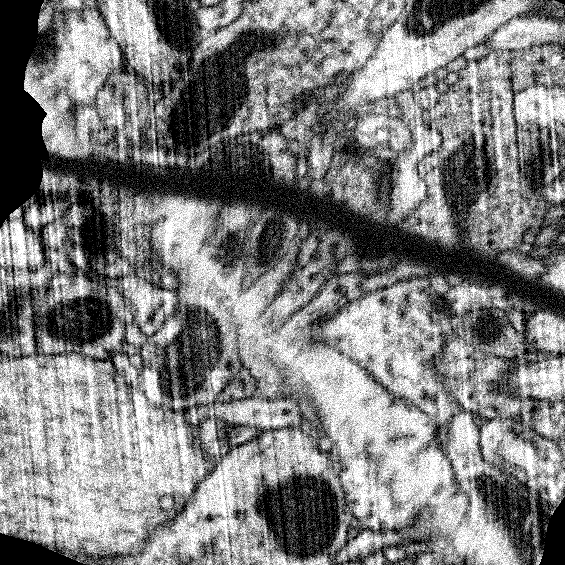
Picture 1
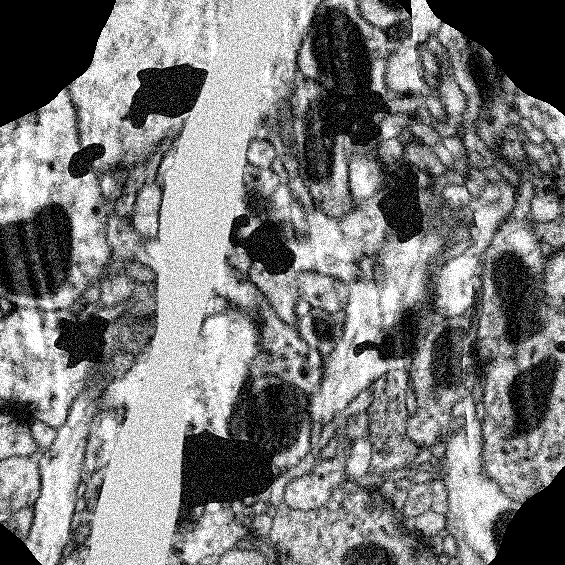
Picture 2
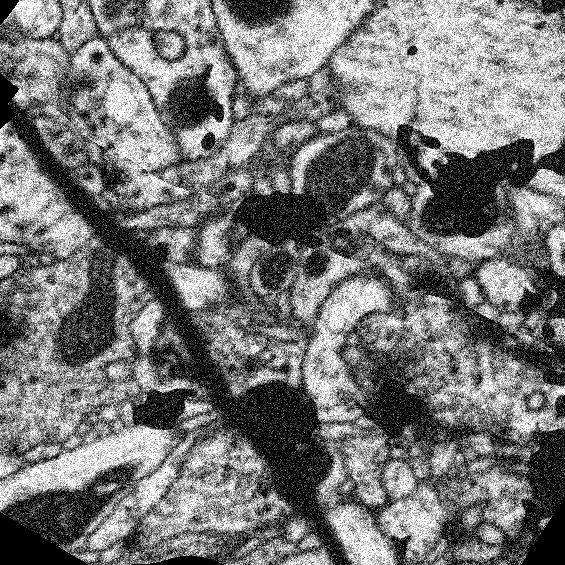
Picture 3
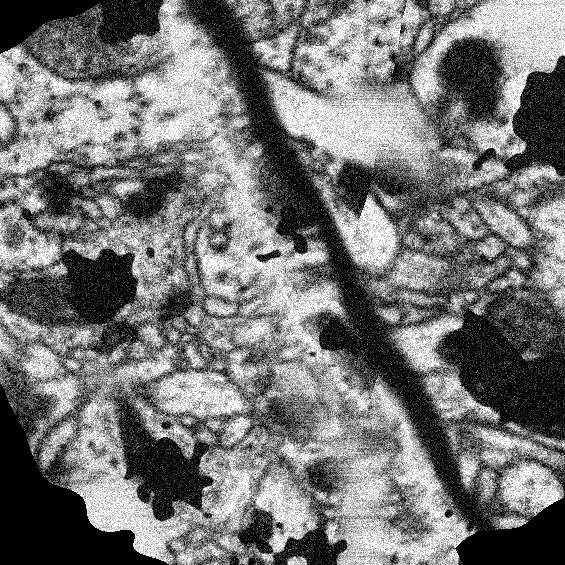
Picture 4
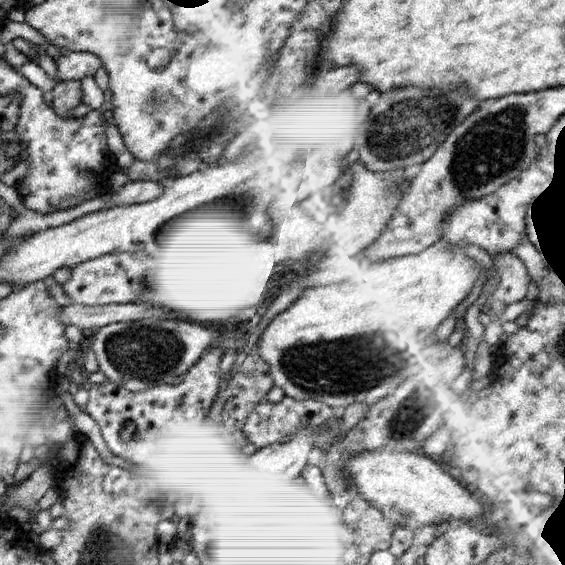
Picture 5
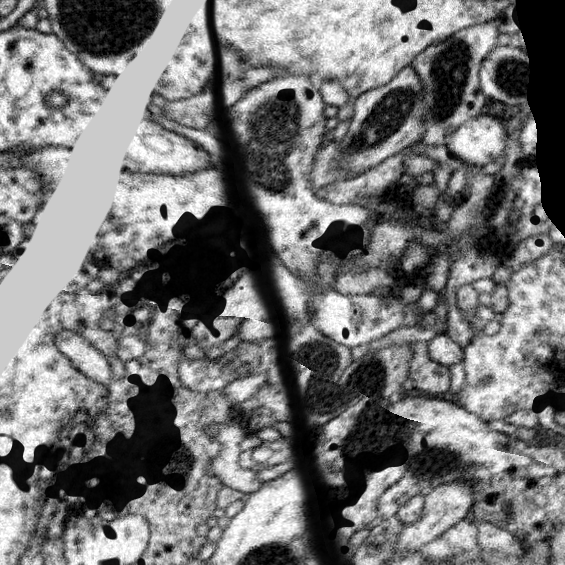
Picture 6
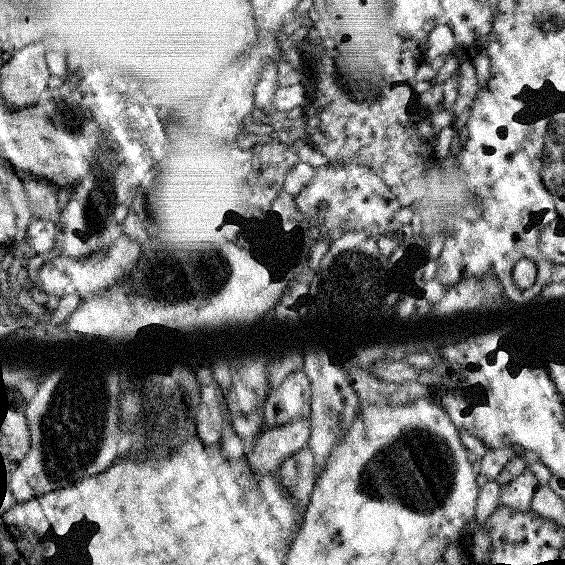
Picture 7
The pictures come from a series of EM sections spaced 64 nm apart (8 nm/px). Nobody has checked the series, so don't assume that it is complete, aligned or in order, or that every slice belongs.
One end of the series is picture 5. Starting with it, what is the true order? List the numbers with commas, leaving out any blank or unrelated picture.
5, 4, 7, 2, 6, 1, 3

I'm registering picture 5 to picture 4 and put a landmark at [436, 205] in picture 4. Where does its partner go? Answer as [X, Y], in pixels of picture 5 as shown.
[258, 198]

